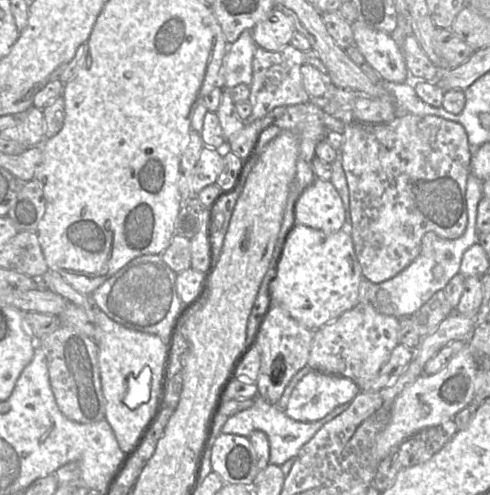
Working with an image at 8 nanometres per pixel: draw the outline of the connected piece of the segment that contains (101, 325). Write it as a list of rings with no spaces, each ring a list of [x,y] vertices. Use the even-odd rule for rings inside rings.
[[[48,271],[41,279],[42,285],[72,303],[83,308],[91,315],[96,325],[96,334],[92,338],[98,346],[98,364],[100,370],[101,385],[106,400],[105,420],[112,427],[118,444],[123,452],[132,450],[140,440],[148,425],[153,420],[160,403],[160,397],[165,380],[167,362],[169,360],[172,341],[163,340],[156,335],[126,328],[98,310],[90,296],[81,294],[75,290],[63,277],[54,271]]]

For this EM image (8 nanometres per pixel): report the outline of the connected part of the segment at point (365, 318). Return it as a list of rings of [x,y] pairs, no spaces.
[[[358,303],[333,322],[314,331],[307,366],[312,370],[344,376],[353,380],[362,391],[368,390],[399,344],[399,326],[399,318],[379,313],[371,303]]]

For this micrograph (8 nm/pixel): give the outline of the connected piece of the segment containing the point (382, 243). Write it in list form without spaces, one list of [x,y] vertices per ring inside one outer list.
[[[400,113],[392,121],[380,124],[362,123],[355,118],[347,119],[343,131],[344,144],[341,159],[349,191],[348,223],[345,228],[351,233],[356,256],[362,268],[363,278],[373,283],[389,280],[407,268],[421,253],[422,238],[426,233],[433,232],[441,238],[456,239],[463,235],[468,224],[466,187],[471,174],[470,165],[474,148],[469,144],[465,128],[457,122],[441,117],[408,114]]]

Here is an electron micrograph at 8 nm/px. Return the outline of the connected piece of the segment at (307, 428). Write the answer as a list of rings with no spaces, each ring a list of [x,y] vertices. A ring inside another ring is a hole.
[[[256,397],[255,400],[256,402],[252,407],[230,416],[222,426],[221,431],[225,434],[235,434],[244,437],[249,437],[252,432],[258,430],[264,432],[269,440],[269,462],[276,466],[282,465],[282,471],[285,475],[289,473],[302,446],[306,444],[325,423],[342,413],[347,406],[342,405],[336,407],[321,420],[300,422],[288,417],[283,409],[281,410],[277,405],[272,405],[259,397]]]

